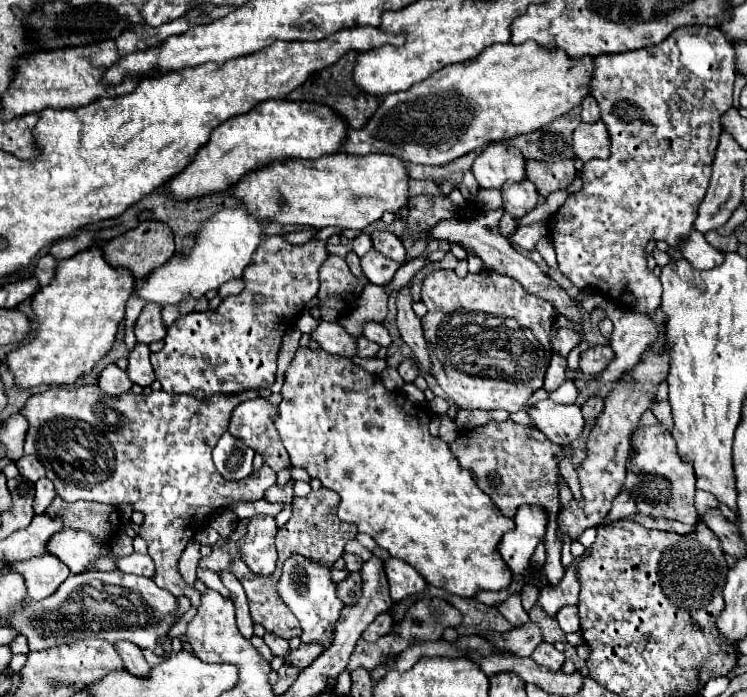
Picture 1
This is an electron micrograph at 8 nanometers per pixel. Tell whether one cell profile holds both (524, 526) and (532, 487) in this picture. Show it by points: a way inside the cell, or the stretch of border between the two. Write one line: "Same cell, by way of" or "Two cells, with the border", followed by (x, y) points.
Two cells, with the border (513, 518), (516, 515), (517, 509), (521, 505), (535, 504), (546, 507), (546, 512), (548, 513), (548, 524), (546, 528), (544, 541)

